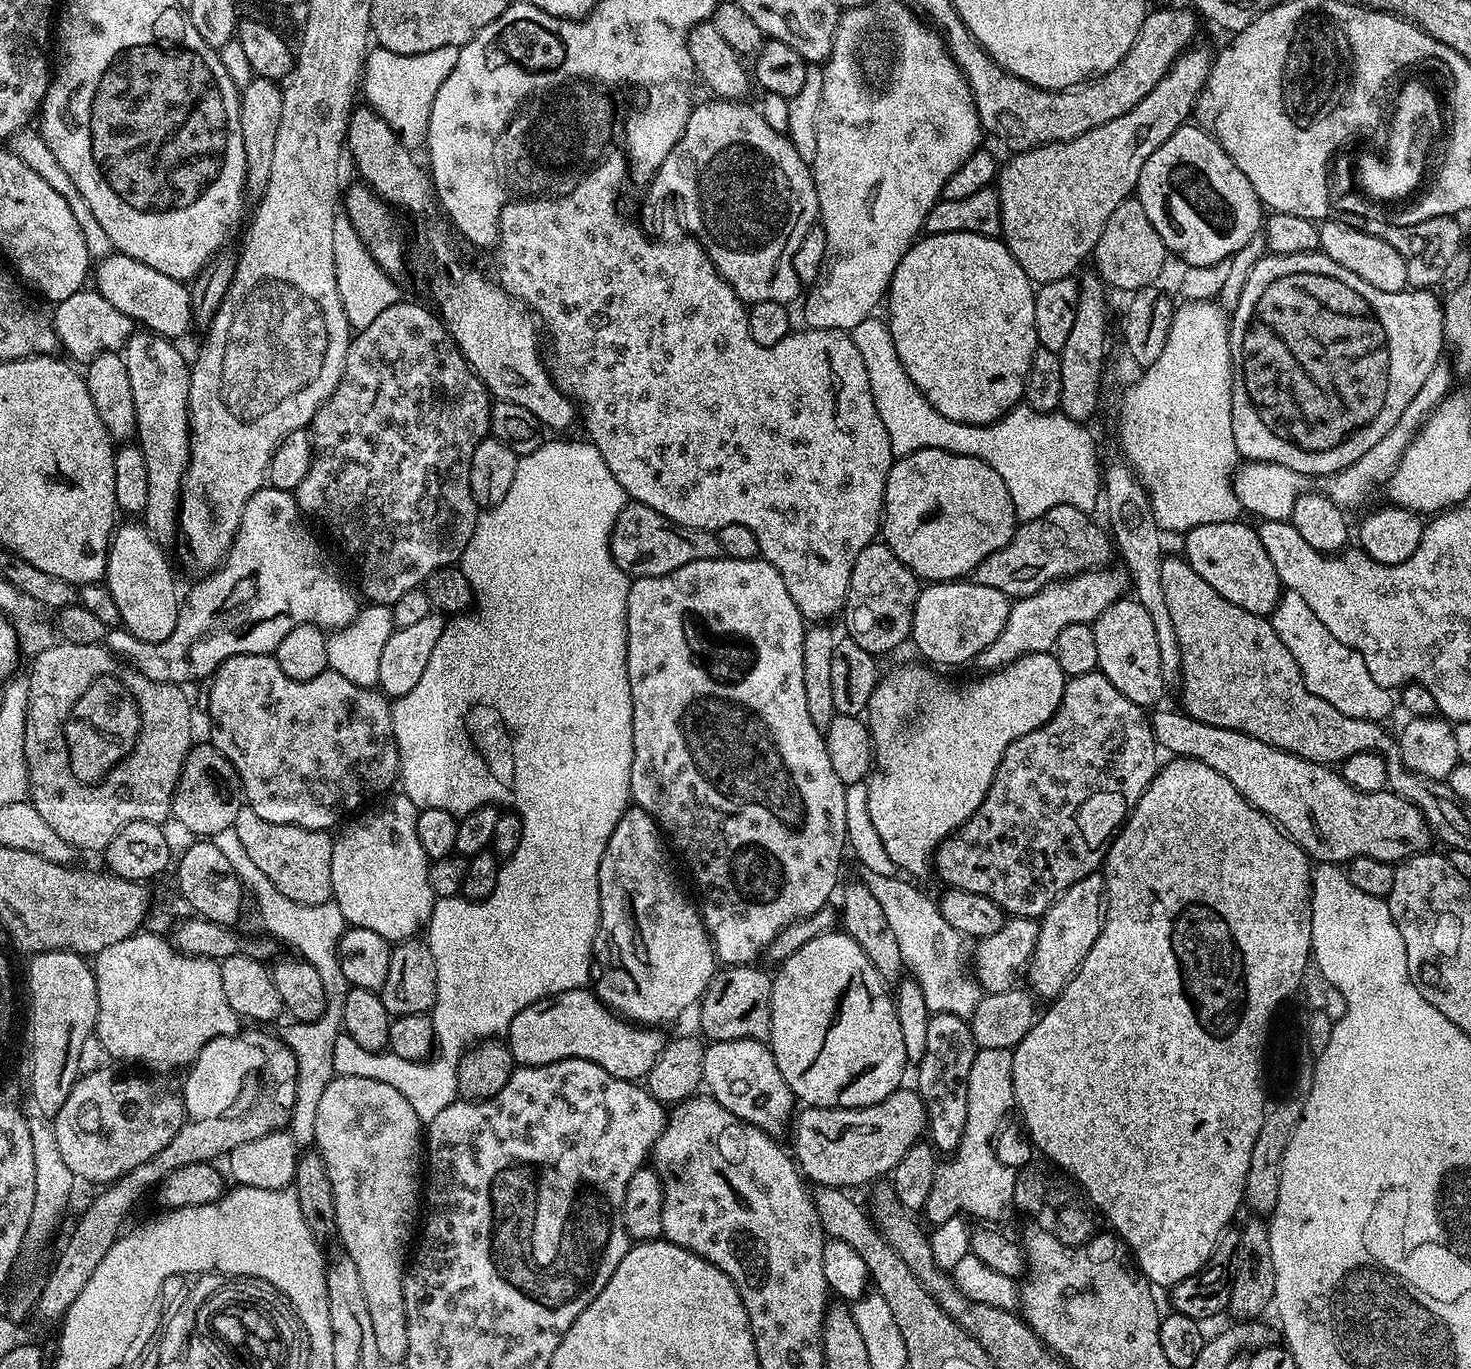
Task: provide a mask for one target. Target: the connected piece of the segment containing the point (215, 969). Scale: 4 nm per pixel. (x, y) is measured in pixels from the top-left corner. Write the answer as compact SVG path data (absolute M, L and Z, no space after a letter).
M141 930L130 938L122 938L122 942L114 942L114 946L106 946L106 950L97 952L94 957L94 971L96 974L96 989L98 990L98 1018L96 1019L95 1036L100 1039L102 1046L110 1050L110 1054L117 1061L137 1060L148 1068L180 1068L188 1066L211 1039L224 1035L235 1035L241 1031L242 1020L234 1010L230 1010L230 1002L226 1002L226 994L222 994L222 974L220 965L215 960L207 960L205 956L185 954L177 950L171 939L155 936L152 932Z

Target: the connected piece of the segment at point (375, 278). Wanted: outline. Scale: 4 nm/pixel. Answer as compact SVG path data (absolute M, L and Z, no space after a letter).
M338 214L334 222L334 258L336 259L336 281L342 298L342 306L346 310L349 329L359 330L370 326L382 310L390 310L390 306L401 303L400 288L393 277L388 276L376 265L370 250L362 242L358 230L345 214Z

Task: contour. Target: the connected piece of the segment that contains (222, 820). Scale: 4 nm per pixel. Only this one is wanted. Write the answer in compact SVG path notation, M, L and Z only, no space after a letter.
M211 742L193 743L184 759L176 793L172 796L171 819L177 820L186 831L193 832L193 837L213 838L220 831L232 827L240 807L240 779L232 763Z

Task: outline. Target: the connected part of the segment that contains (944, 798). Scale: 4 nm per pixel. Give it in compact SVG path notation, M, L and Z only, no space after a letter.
M1031 652L1018 658L1013 664L1007 664L1005 668L981 675L979 677L981 680L976 680L973 684L964 684L961 688L956 684L951 684L948 680L943 680L940 676L935 676L932 673L935 671L931 667L920 664L904 664L901 668L894 669L893 672L885 671L876 682L876 689L870 698L866 713L866 723L872 734L872 751L874 753L872 775L866 781L870 822L874 822L874 830L878 830L878 835L882 837L882 846L886 846L886 854L890 854L890 862L894 862L901 873L912 878L922 875L927 868L929 871L936 855L936 849L940 847L941 842L947 836L952 835L956 829L962 827L974 814L974 810L978 810L978 806L982 806L982 802L990 790L990 782L994 782L998 762L1002 762L1002 754L1006 754L1010 742L1030 734L1030 730L1040 728L1058 710L1066 683L1062 666L1058 666L1052 652Z

